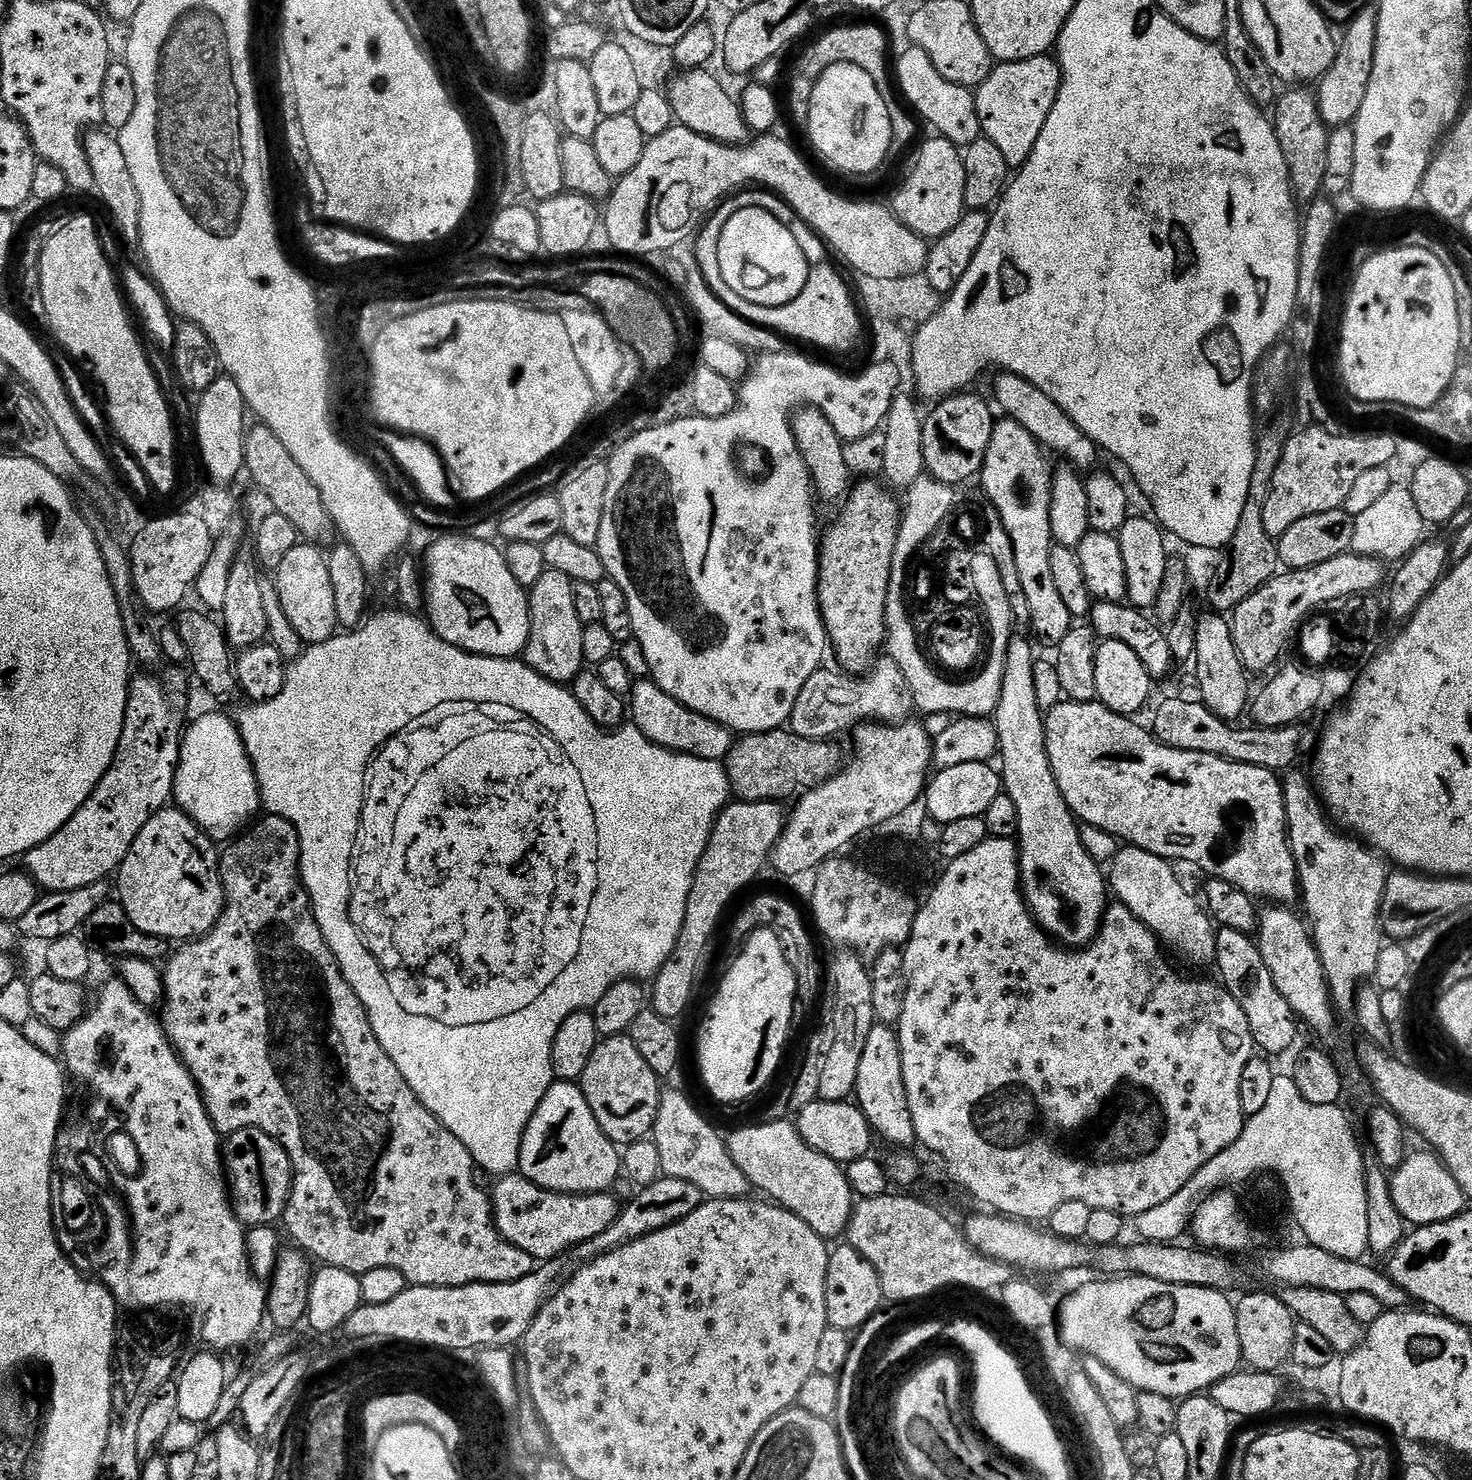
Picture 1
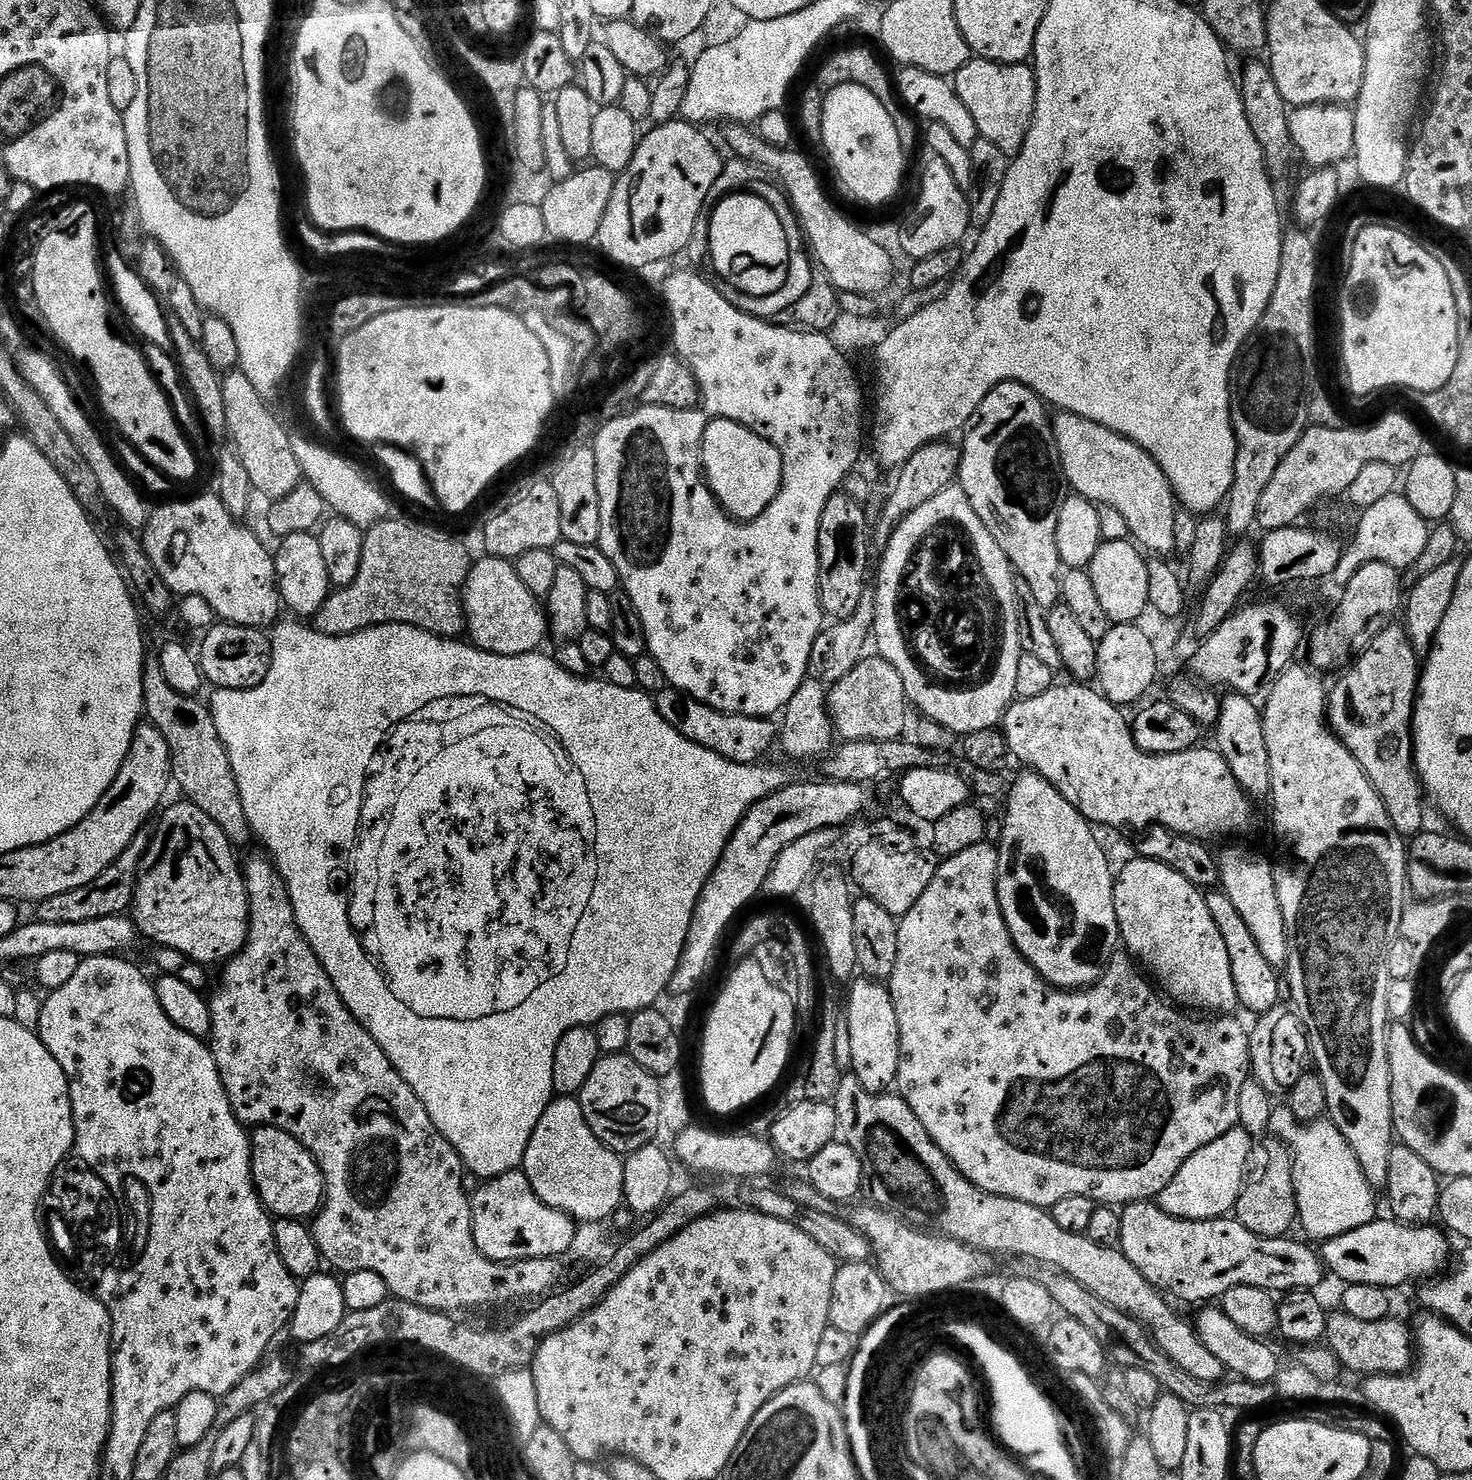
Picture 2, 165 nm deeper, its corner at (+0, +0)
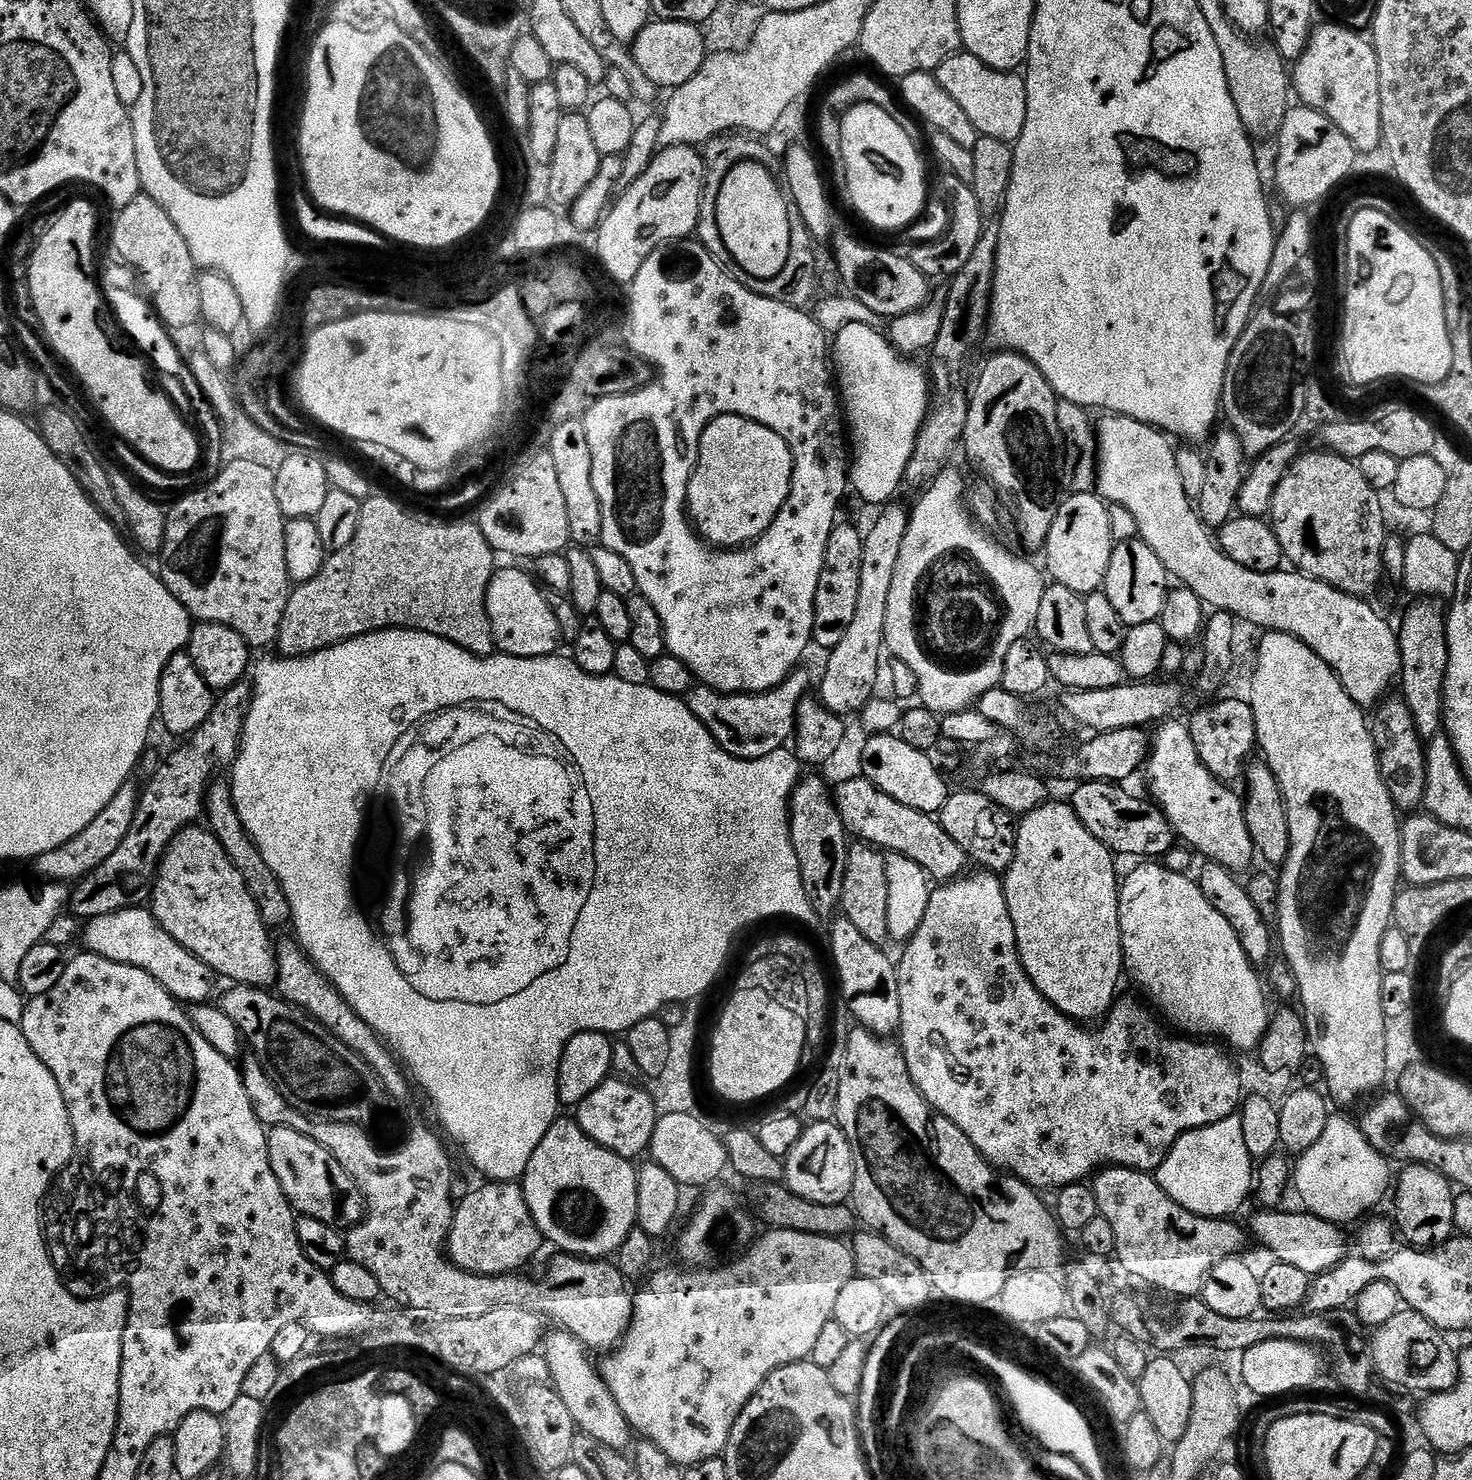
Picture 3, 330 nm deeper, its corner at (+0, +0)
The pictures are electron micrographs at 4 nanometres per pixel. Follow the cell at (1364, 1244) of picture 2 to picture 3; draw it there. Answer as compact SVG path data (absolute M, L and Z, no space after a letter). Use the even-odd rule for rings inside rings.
M1264 1210L1261 1216L1253 1222L1252 1228L1256 1236L1273 1252L1275 1259L1289 1263L1295 1269L1302 1270L1310 1277L1320 1276L1326 1270L1338 1266L1346 1258L1344 1252L1344 1236L1341 1225L1331 1224L1313 1216L1307 1210L1299 1210L1291 1216L1285 1210Z

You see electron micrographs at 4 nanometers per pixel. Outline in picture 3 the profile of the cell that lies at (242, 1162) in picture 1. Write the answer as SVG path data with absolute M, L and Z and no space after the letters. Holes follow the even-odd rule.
M273 1128L268 1132L268 1153L274 1178L278 1178L278 1186L282 1186L286 1198L299 1215L309 1216L339 1230L346 1230L363 1220L366 1209L360 1187L346 1174L341 1164L325 1147L314 1142L314 1138L293 1128Z

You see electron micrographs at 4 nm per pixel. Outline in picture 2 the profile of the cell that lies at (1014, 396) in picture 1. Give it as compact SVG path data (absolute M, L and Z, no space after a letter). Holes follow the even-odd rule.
M1057 411L1051 422L1067 487L1097 506L1105 504L1120 511L1130 526L1131 539L1141 549L1152 554L1175 553L1174 518L1178 501L1166 474L1162 474L1162 466L1146 450L1106 426L1090 422L1090 418Z

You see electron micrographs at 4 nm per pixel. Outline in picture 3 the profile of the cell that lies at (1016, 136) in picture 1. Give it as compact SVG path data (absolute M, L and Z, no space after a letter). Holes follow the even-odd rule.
M959 51L955 56L946 58L942 66L934 73L936 80L962 106L962 111L974 122L981 136L998 138L1002 142L1015 145L1022 134L1022 126L1026 126L1026 86L1024 76L1016 72L999 72L986 66L978 58L966 51Z

